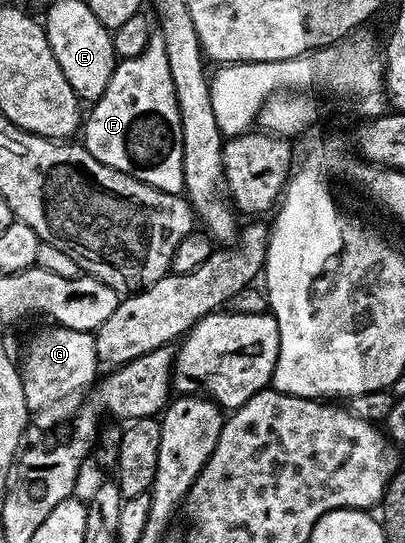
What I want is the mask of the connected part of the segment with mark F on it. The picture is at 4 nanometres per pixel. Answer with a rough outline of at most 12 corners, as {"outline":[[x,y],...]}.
{"outline":[[163,36],[123,58],[82,121],[98,163],[184,193]]}

